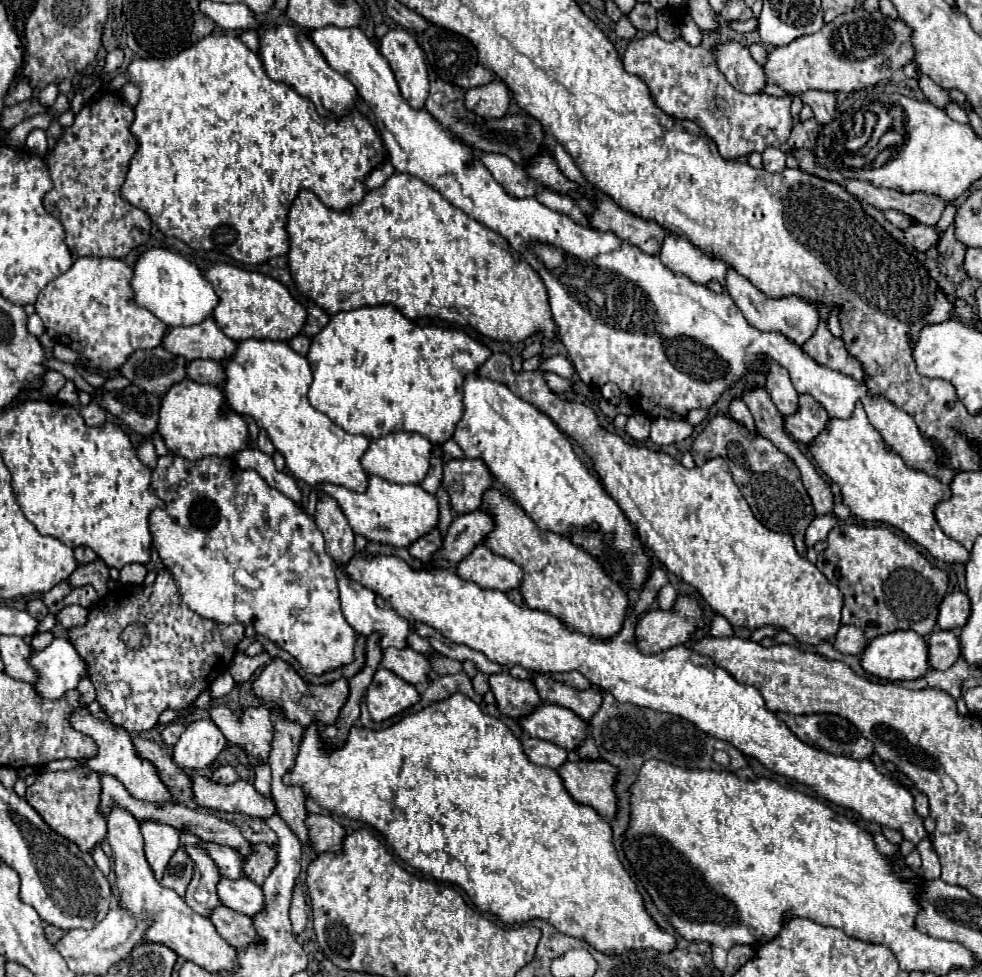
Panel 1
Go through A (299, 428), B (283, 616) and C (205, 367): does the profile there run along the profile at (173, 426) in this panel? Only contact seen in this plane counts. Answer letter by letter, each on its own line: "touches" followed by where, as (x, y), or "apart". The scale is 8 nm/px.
A: touches (223, 404)
B: touches (200, 457)
C: touches (202, 383)

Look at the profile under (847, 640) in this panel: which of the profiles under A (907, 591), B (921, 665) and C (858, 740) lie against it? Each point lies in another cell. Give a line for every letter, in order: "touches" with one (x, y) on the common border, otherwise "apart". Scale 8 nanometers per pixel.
A: touches (856, 627)
B: touches (863, 648)
C: apart

